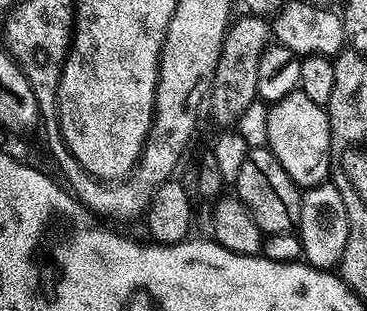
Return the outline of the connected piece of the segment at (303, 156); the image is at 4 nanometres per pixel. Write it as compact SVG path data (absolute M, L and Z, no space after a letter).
M295 90L267 109L267 146L300 189L328 182L331 174L331 126L324 107Z

